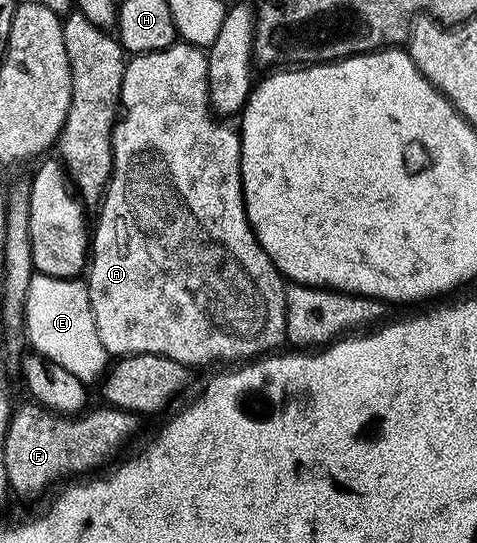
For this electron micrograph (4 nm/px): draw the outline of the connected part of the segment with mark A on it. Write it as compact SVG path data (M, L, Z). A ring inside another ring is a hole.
M181 40L160 52L135 54L127 61L120 113L114 123L112 152L114 153L114 171L110 173L110 183L97 207L98 223L92 226L92 249L88 254L88 293L90 307L107 355L125 356L128 354L159 354L168 356L177 362L183 362L187 368L202 366L205 362L218 364L241 364L247 360L261 358L279 349L286 342L284 324L284 296L287 283L282 274L272 264L268 252L256 240L254 230L246 215L244 192L242 191L242 136L237 129L229 126L229 121L215 115L210 108L210 85L208 84L207 51L200 46L191 46Z

